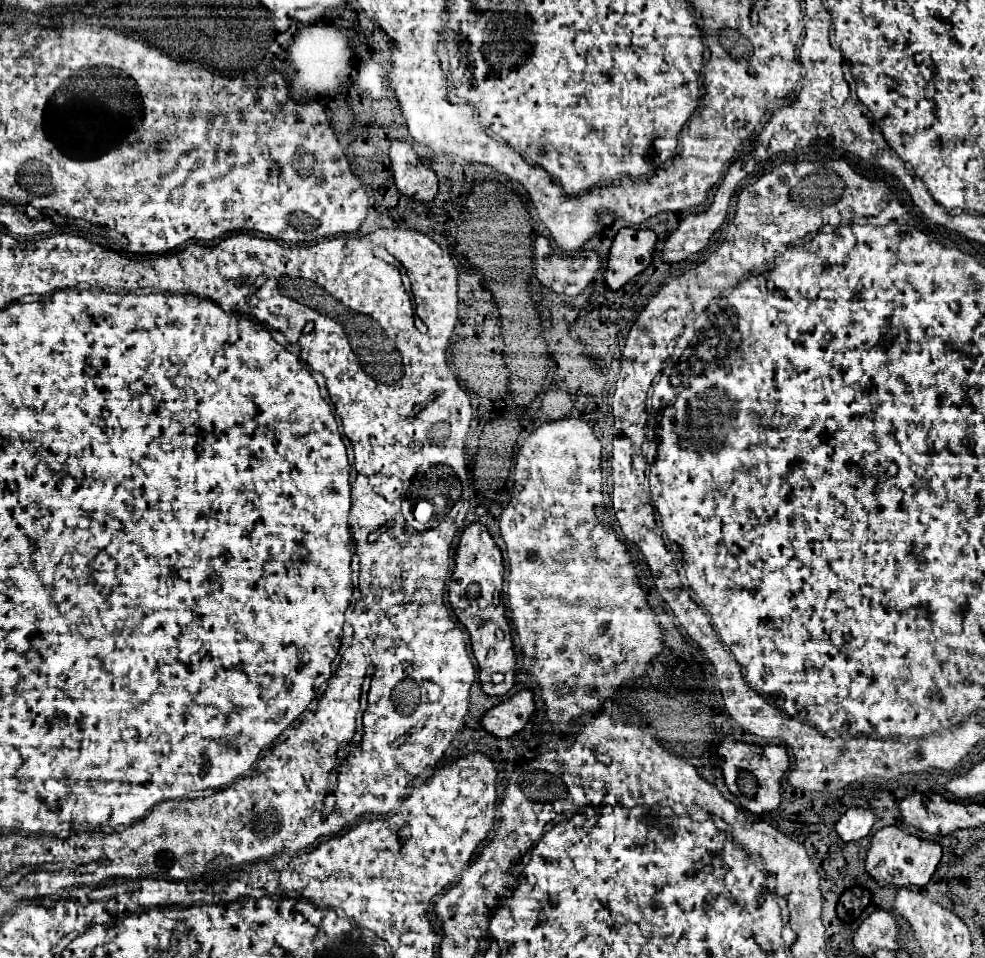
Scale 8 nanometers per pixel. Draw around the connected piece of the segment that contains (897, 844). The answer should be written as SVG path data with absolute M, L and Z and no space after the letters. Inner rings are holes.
M886 826L872 836L866 856L866 872L882 886L926 886L942 858L942 846L904 832L898 826Z

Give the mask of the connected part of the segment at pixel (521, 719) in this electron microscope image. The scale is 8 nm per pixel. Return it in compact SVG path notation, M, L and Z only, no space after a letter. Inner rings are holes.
M524 688L508 700L500 702L492 710L488 710L482 718L482 726L494 736L508 738L514 732L520 732L534 712L534 692Z

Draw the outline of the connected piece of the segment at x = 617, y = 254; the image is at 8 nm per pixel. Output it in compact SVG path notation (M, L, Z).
M622 228L612 242L608 256L608 288L620 290L630 278L650 266L656 242L658 236L650 228Z

